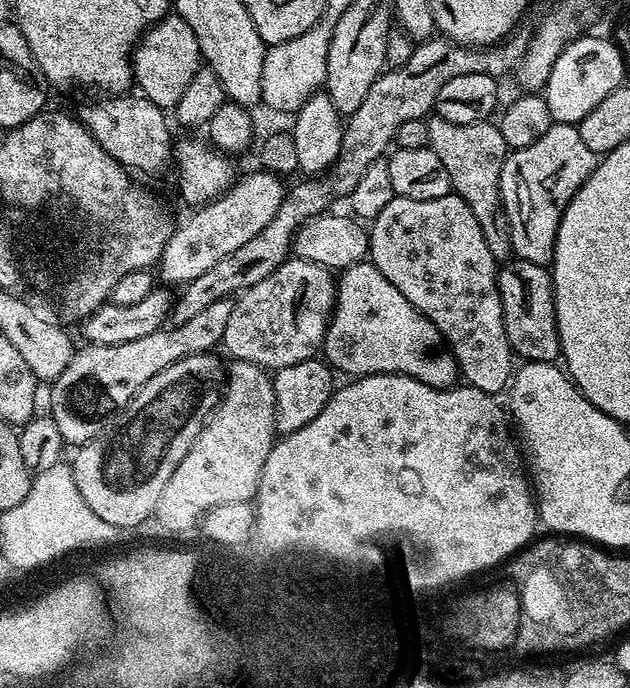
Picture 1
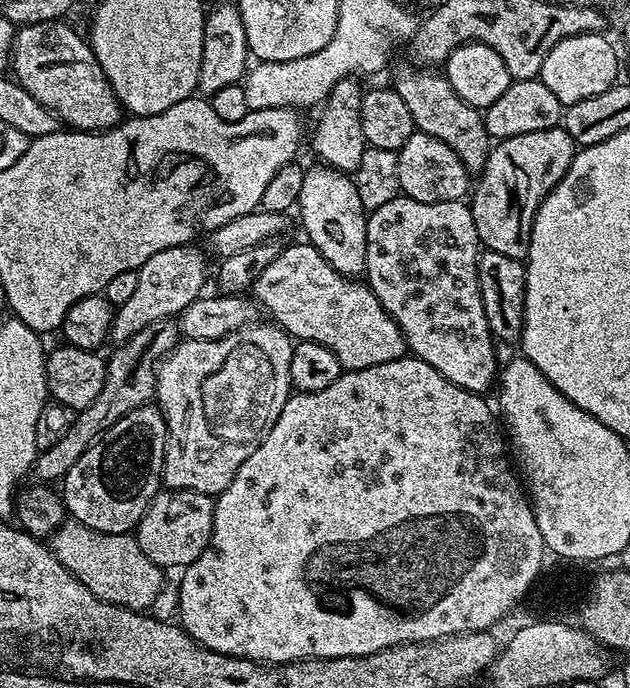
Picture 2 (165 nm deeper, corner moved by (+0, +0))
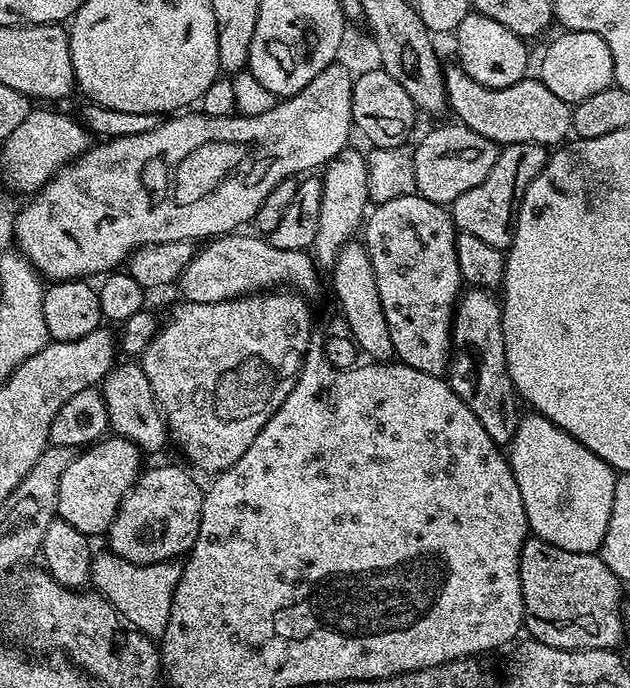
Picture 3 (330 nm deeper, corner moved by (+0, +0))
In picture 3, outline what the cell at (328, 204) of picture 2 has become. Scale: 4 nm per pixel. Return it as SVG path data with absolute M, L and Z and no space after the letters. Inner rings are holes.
M350 242L338 250L338 258L330 270L332 292L340 303L340 312L348 323L347 335L356 341L356 347L369 361L388 362L396 355L394 342L390 342L390 326L386 326L386 314L382 314L382 298L378 298L378 278L374 278L374 266L363 243Z

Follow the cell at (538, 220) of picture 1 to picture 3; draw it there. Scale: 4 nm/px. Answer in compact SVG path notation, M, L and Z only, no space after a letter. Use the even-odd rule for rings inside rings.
M543 144L503 145L490 174L486 174L486 182L478 182L474 190L466 190L466 194L450 205L457 229L474 234L474 238L482 238L482 242L487 242L489 246L507 250L514 238L516 212L520 208L526 186L530 186L530 182L534 182L536 175L544 169L549 155L549 149Z

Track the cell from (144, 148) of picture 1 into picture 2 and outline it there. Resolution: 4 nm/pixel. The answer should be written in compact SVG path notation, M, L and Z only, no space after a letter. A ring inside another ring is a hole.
M64 20L23 25L12 38L10 72L17 84L34 94L42 106L52 111L57 121L64 123L65 120L69 129L98 132L121 123L120 99L104 77L102 66L98 66L92 45Z

